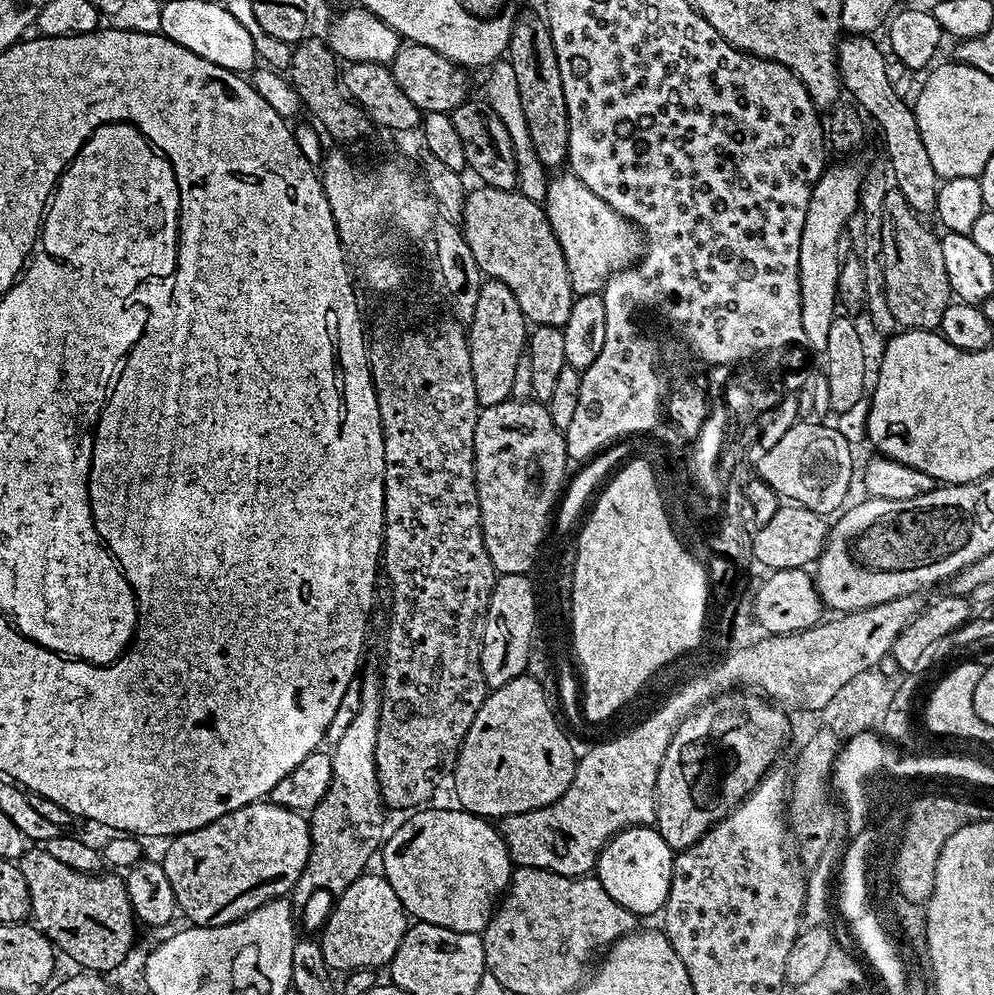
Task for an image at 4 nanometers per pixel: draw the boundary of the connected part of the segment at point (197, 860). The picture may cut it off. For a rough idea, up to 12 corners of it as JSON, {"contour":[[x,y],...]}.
{"contour":[[267,799],[167,841],[177,909],[226,926],[287,897],[309,817]]}

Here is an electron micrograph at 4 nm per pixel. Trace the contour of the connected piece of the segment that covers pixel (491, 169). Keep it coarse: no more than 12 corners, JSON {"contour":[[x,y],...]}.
{"contour":[[487,99],[450,114],[481,185],[513,191],[516,155]]}

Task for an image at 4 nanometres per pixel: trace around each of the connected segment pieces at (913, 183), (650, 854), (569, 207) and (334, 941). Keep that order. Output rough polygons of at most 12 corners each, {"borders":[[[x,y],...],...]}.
{"borders":[[[869,35],[843,37],[843,89],[878,122],[891,179],[920,216],[939,177],[915,109]],[[655,827],[619,832],[594,869],[637,918],[661,911],[674,850]],[[564,170],[542,207],[576,296],[644,255],[631,220]],[[365,874],[319,937],[329,968],[391,965],[410,926],[394,886]]]}

